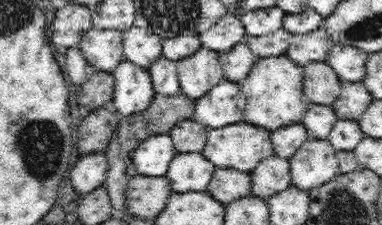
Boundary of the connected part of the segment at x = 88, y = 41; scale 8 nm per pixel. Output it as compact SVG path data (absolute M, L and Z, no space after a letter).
M92 27L83 34L77 47L95 71L112 73L125 60L122 32Z

